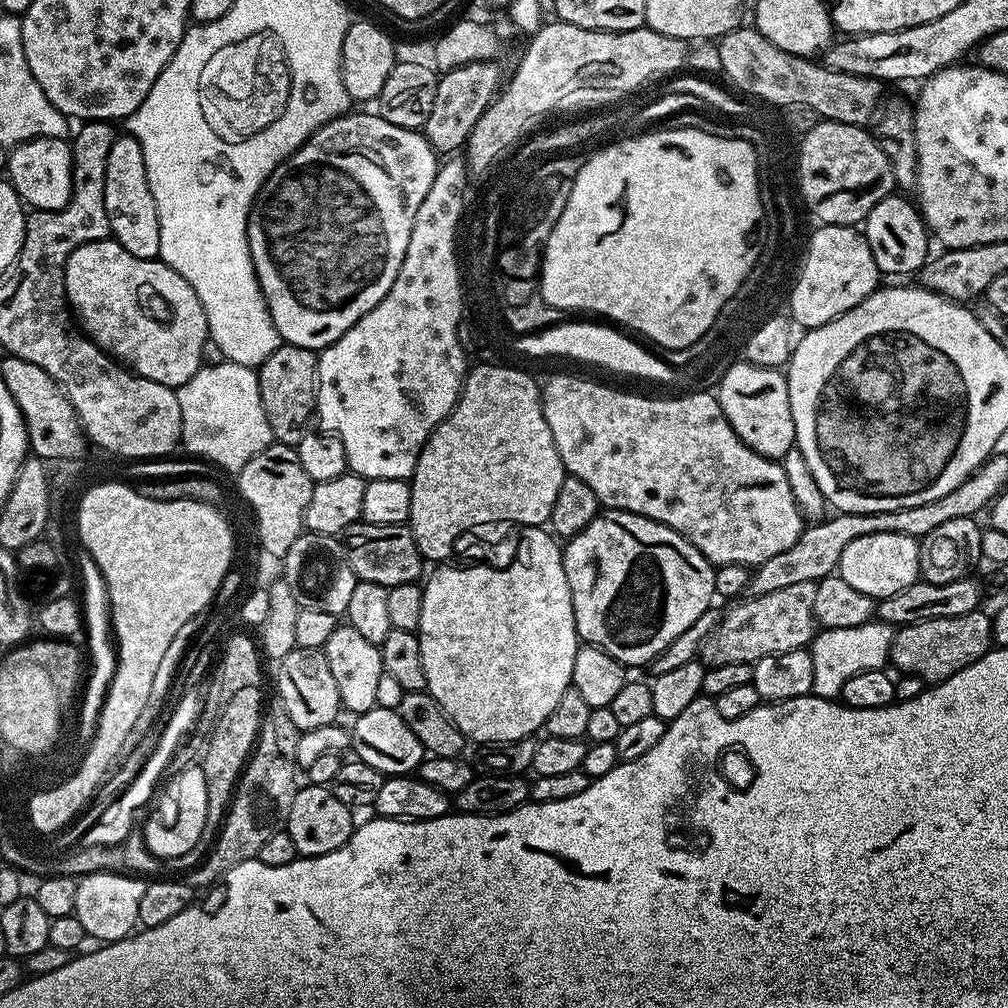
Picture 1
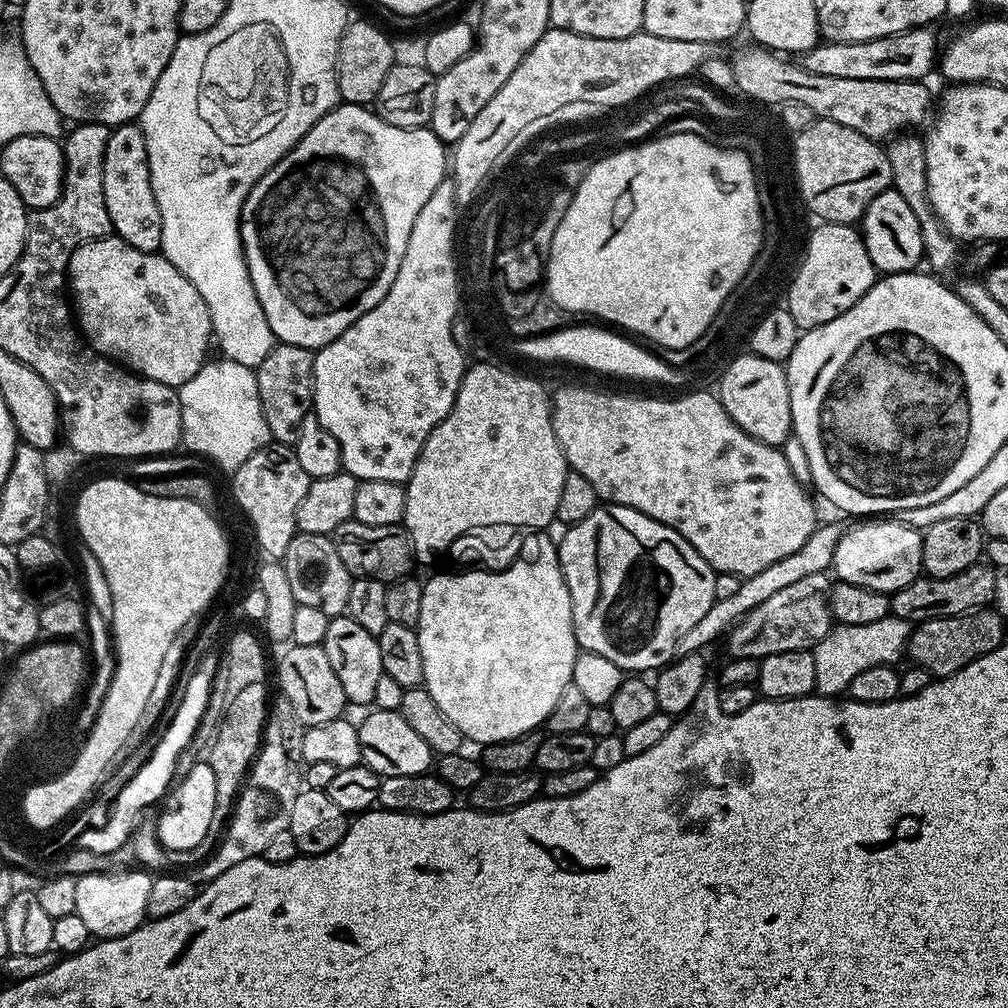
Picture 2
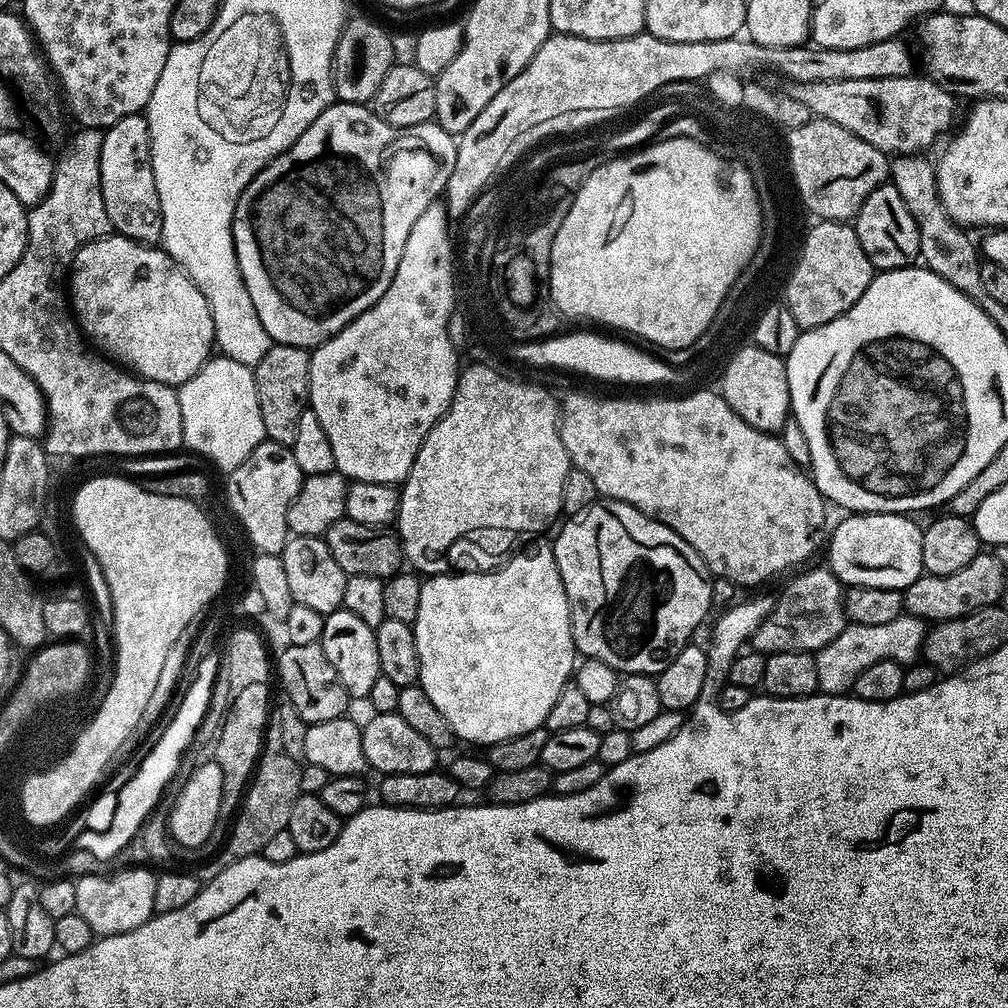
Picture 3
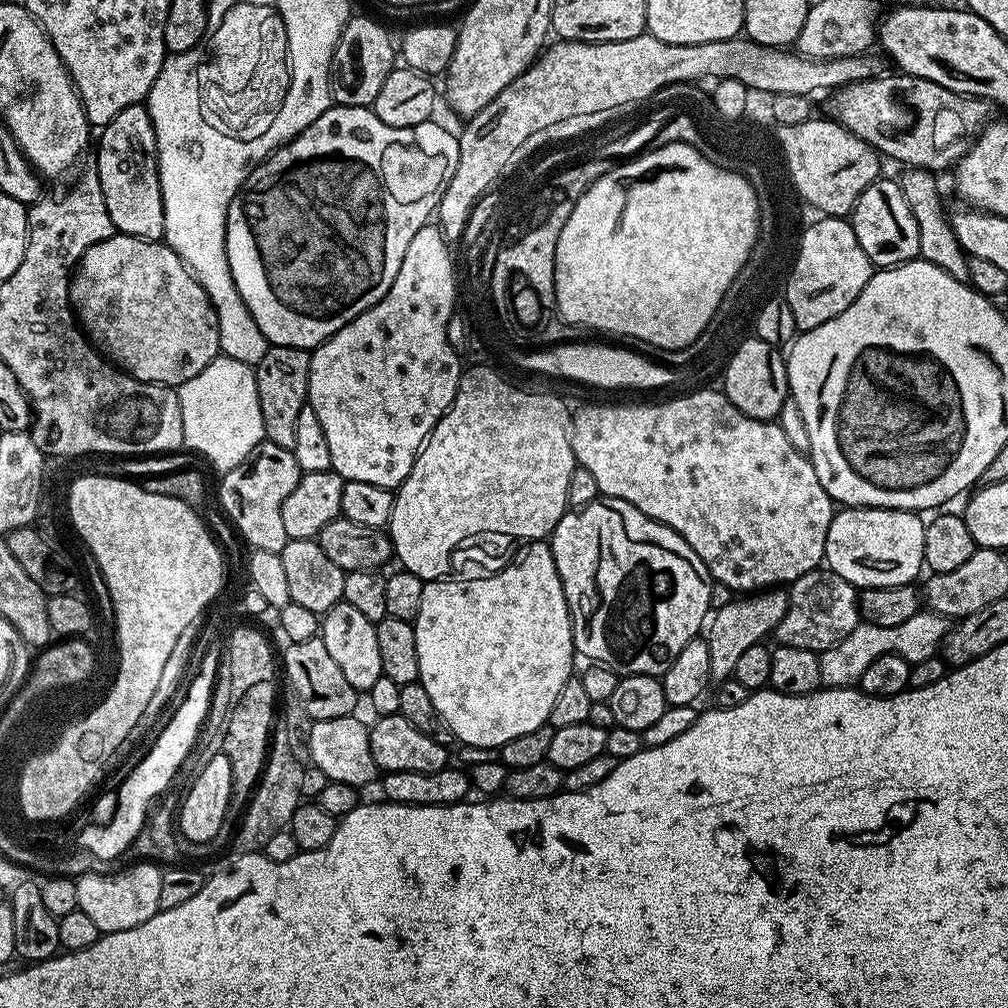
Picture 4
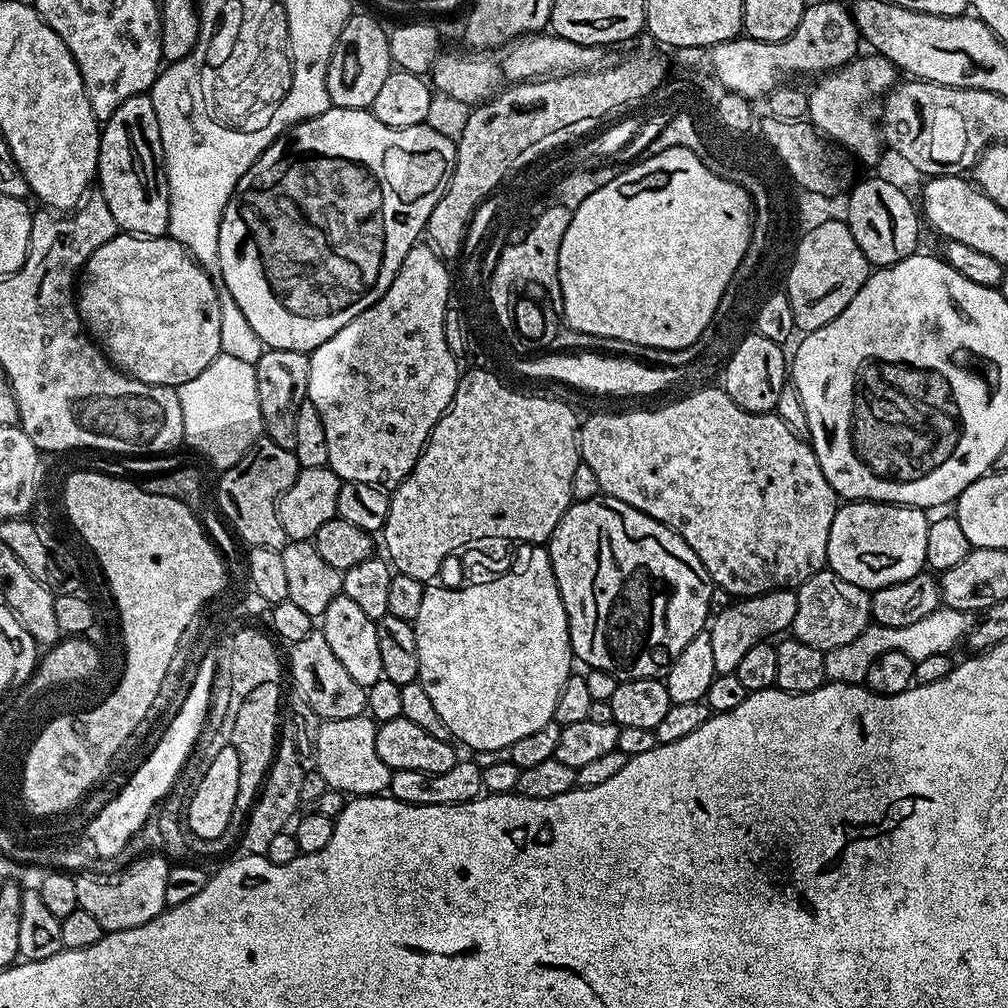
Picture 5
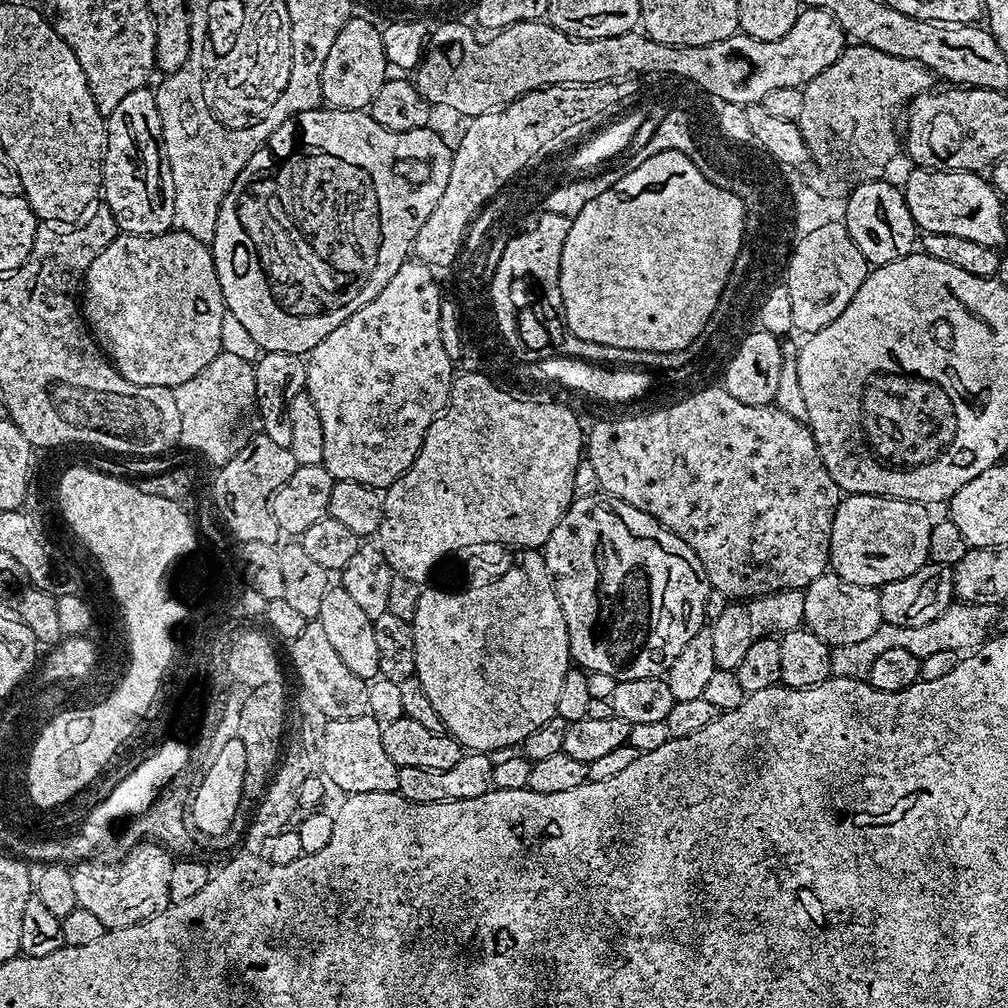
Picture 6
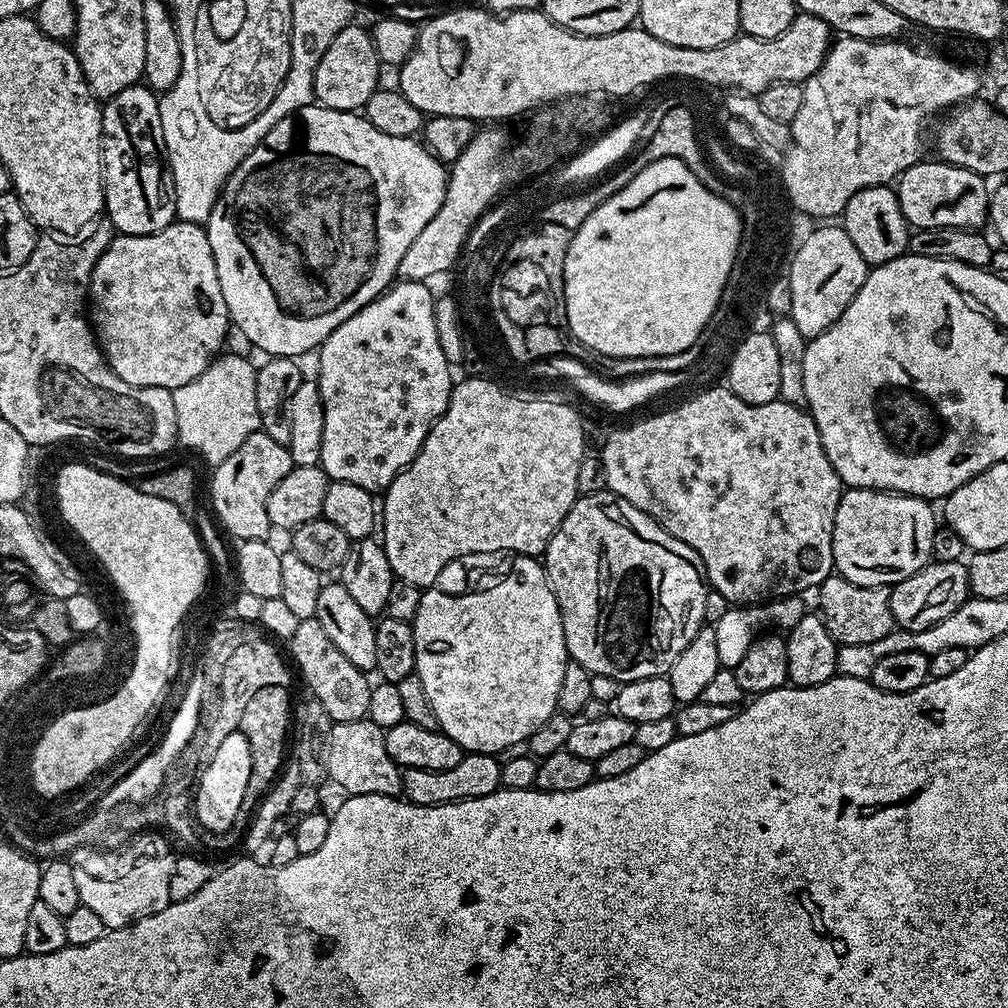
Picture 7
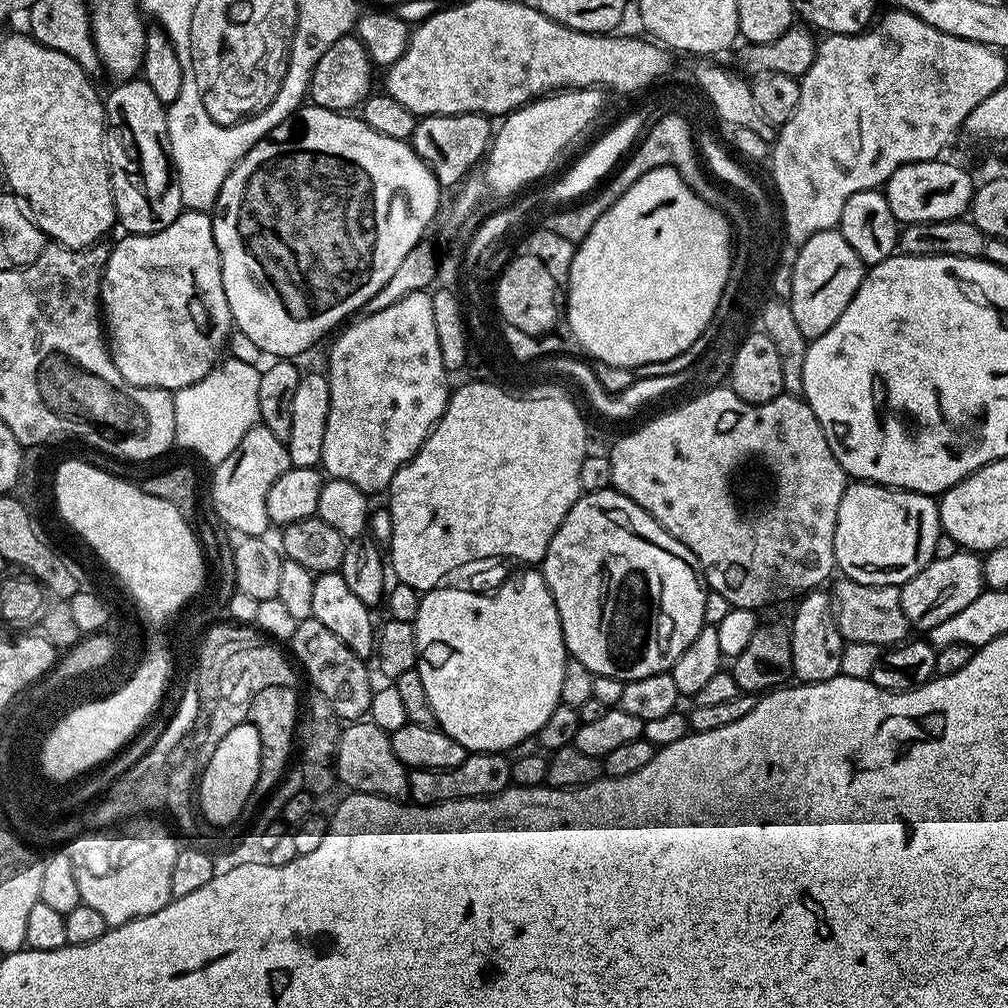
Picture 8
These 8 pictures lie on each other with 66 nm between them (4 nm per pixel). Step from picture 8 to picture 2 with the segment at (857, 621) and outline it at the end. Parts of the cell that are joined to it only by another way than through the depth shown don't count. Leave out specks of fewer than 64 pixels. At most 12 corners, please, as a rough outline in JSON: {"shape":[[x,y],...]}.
{"shape":[[828,572],[739,621],[746,658],[815,648],[834,627]]}

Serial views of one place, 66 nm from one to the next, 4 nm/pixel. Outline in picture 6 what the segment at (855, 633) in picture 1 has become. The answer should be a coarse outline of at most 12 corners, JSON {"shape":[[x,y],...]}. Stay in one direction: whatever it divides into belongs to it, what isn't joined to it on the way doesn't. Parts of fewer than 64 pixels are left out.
{"shape":[[949,606],[913,628],[876,627],[829,651],[830,677],[867,681],[886,650],[922,661],[959,653],[985,631],[985,609]]}

